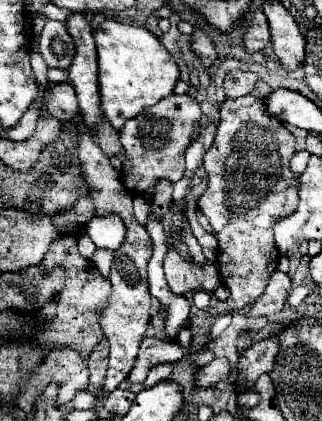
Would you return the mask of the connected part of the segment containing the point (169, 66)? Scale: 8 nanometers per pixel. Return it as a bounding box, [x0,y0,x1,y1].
[94,19,180,131]

